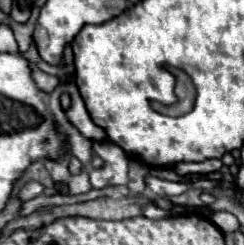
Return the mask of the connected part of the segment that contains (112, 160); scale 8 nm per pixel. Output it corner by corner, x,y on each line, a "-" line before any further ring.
94,142
94,152
104,160
104,168
90,170
88,178
92,188
104,188
108,184
126,184
128,182
128,156
114,142

